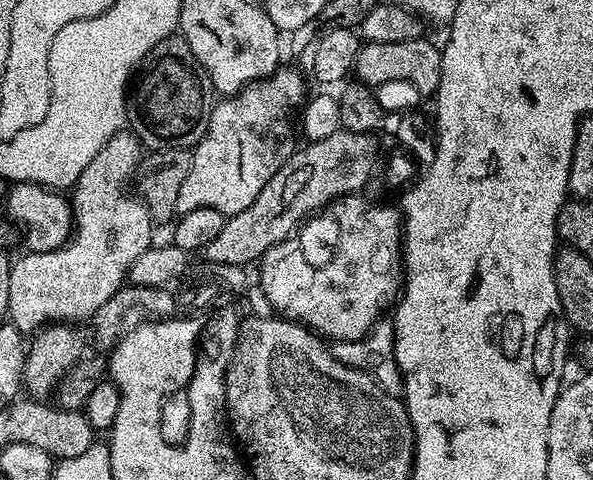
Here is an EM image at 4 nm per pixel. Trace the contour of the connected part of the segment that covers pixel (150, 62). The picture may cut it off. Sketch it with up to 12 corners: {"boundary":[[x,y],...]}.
{"boundary":[[181,34],[142,59],[129,131],[147,149],[193,149],[216,103]]}

